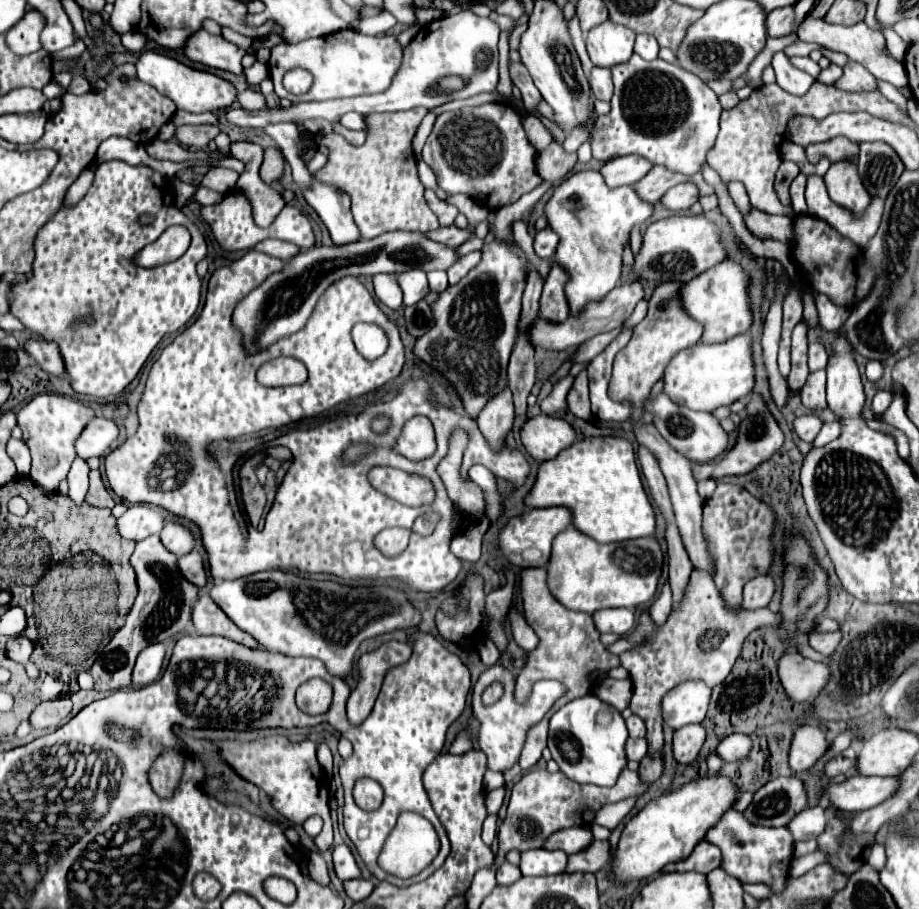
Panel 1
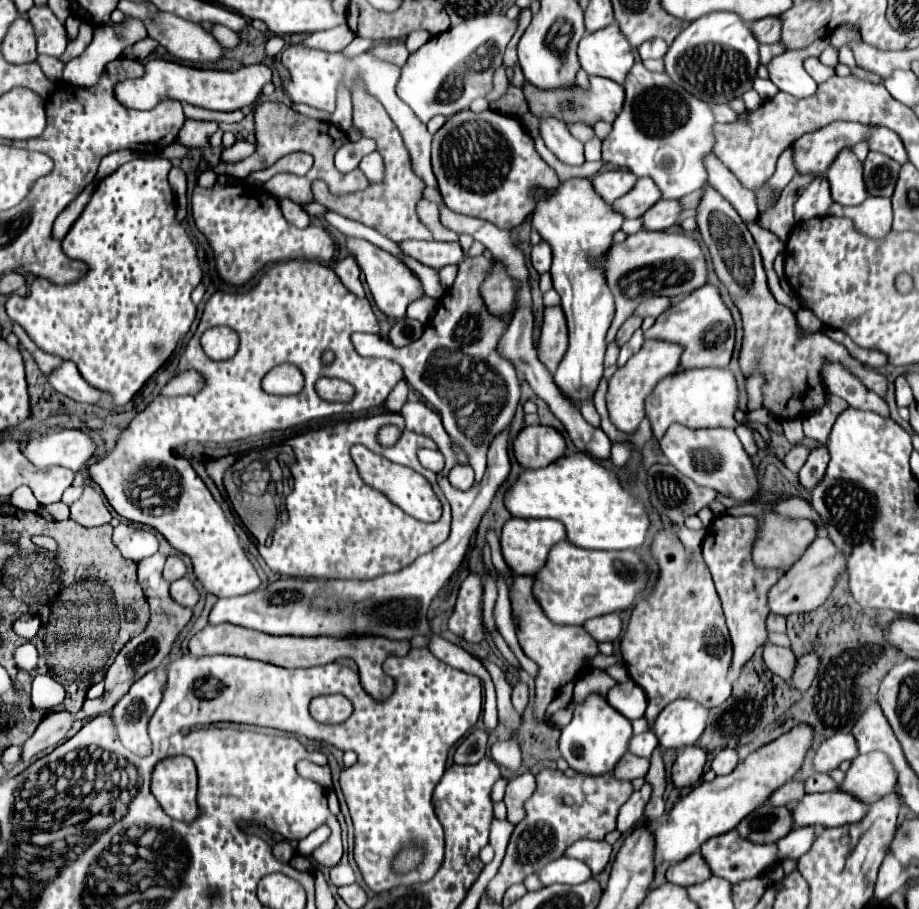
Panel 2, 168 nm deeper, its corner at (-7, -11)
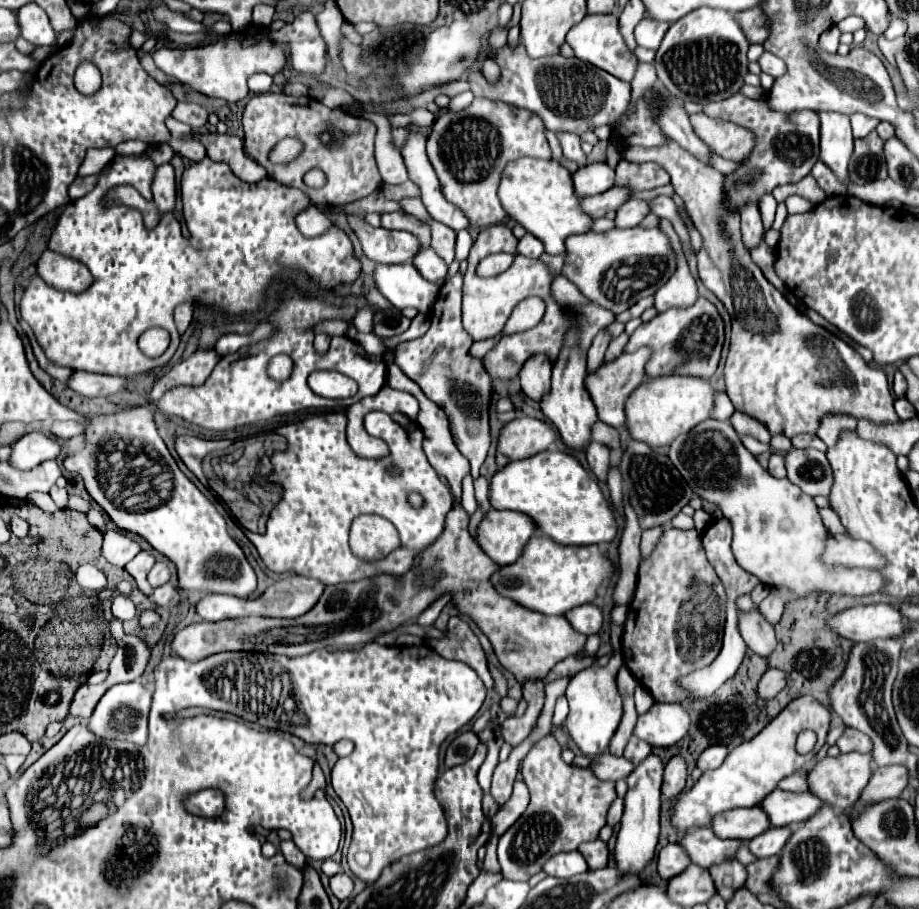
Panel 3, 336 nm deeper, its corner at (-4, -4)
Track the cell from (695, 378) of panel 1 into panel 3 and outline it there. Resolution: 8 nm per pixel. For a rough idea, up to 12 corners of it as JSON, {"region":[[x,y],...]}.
{"region":[[692,375],[646,379],[626,401],[632,439],[670,445],[712,415]]}

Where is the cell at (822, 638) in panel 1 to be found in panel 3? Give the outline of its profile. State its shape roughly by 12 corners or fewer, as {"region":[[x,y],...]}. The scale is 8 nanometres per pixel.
{"region":[[768,669],[758,685],[762,699],[774,699],[788,683],[780,669]]}

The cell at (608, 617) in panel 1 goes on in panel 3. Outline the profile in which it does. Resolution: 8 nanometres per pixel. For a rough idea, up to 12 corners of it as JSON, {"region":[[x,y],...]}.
{"region":[[580,605],[566,619],[584,635],[602,629],[604,615],[596,605]]}

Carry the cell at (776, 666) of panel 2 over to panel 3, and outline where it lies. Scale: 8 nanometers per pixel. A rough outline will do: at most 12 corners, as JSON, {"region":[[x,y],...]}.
{"region":[[760,613],[740,615],[740,633],[760,657],[776,649],[774,627]]}

